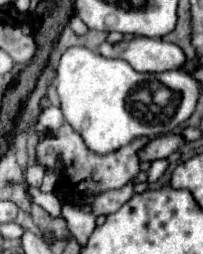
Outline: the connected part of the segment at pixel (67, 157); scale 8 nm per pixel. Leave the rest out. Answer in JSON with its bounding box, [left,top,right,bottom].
[38,124,148,212]

